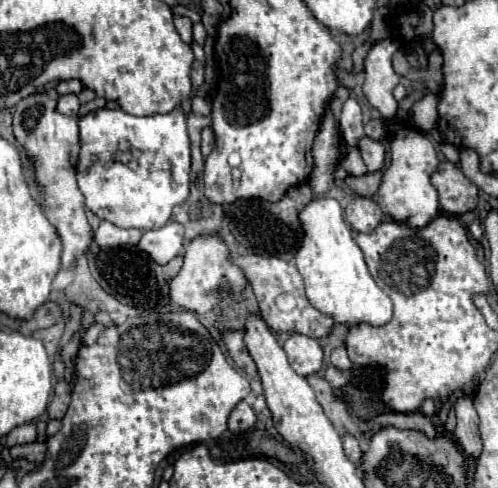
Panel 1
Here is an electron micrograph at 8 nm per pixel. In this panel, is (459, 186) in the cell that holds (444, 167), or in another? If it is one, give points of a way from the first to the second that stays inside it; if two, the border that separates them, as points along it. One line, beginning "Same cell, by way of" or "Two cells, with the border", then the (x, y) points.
Same cell, by way of (448, 178)

